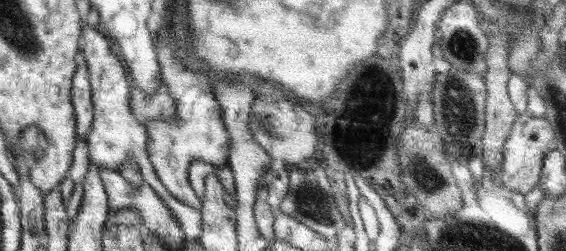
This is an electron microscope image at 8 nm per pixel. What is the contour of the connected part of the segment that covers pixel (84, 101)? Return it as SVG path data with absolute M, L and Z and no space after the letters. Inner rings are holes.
M81 51L75 56L75 63L77 69L73 76L71 93L71 101L77 118L75 136L77 138L87 138L93 123L93 102L87 62Z

